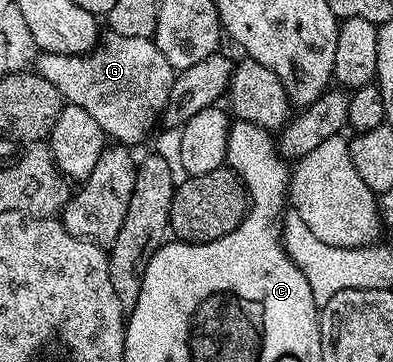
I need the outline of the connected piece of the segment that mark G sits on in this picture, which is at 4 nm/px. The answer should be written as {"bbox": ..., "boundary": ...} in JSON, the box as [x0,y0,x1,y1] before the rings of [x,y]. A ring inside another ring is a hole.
{"bbox":[36,34,175,146],"boundary":[[[105,34],[97,47],[84,56],[41,52],[38,57],[36,72],[59,90],[65,104],[83,106],[83,110],[99,122],[110,141],[134,146],[159,124],[167,94],[171,94],[175,70],[152,38]]]}

